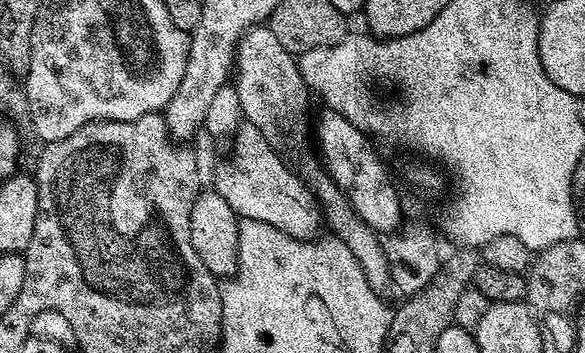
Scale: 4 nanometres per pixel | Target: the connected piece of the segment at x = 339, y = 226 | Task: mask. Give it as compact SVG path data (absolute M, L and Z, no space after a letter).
M257 24L240 37L234 62L238 67L234 85L241 100L243 117L256 126L258 132L262 132L270 148L276 150L276 153L303 178L304 185L315 194L326 219L326 226L328 224L334 237L342 240L342 244L346 244L350 252L354 252L354 260L362 268L362 276L366 276L366 284L370 284L370 288L374 288L374 292L381 296L393 293L390 264L386 264L381 235L361 220L349 202L347 193L337 186L335 179L326 169L317 147L312 147L314 114L312 118L312 110L308 107L310 91L304 83L297 55L282 48L281 42L267 25Z

